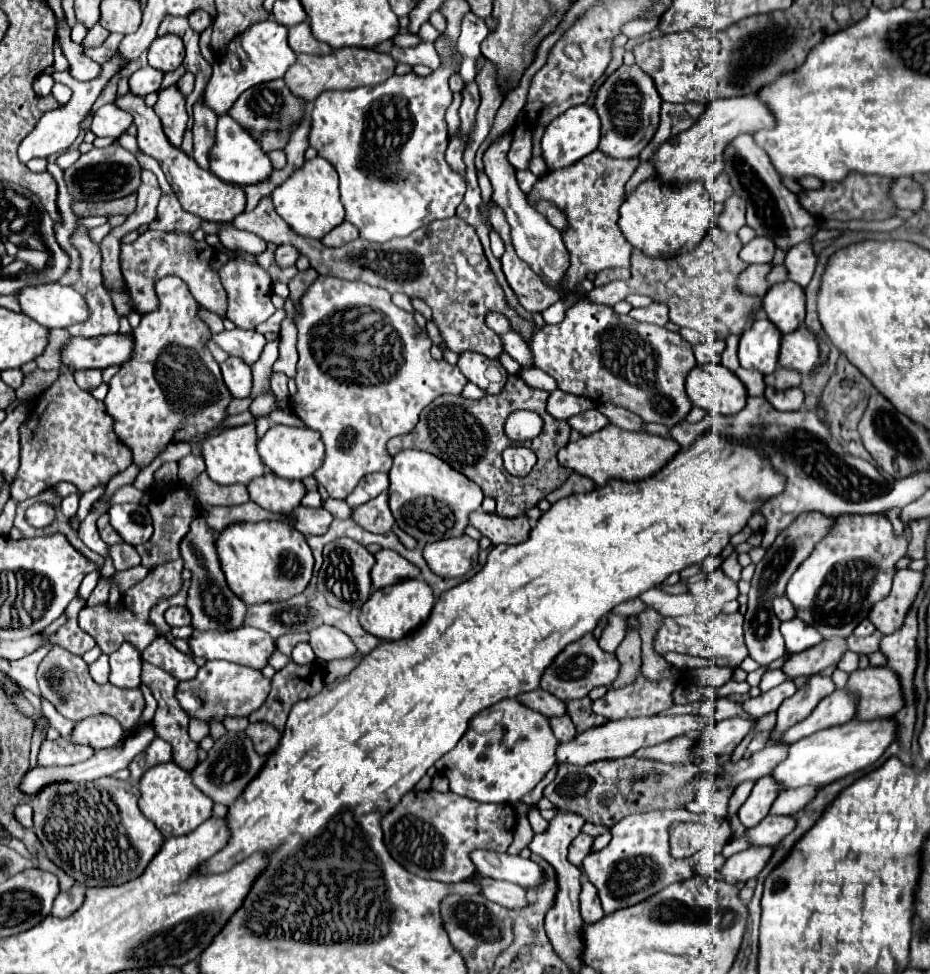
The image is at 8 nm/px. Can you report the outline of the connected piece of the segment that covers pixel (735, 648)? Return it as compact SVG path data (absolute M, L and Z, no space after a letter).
M740 612L734 614L722 614L706 624L696 622L690 616L676 616L676 618L664 618L658 636L656 636L656 650L658 654L666 652L666 650L674 650L674 652L682 652L682 654L690 654L690 656L702 656L712 660L716 666L728 666L728 668L736 668L742 658L746 658L748 650L744 644L744 616Z

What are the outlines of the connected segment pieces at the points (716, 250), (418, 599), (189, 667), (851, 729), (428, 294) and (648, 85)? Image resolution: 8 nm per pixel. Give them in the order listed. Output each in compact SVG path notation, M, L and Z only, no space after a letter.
M712 224L706 238L688 254L678 254L672 258L650 258L640 250L632 252L632 278L628 282L610 282L602 288L594 288L588 292L588 300L594 304L614 306L630 294L646 294L654 302L668 304L670 322L680 328L692 328L702 336L710 338L726 338L728 334L740 334L746 330L748 320L746 314L754 308L760 308L760 298L738 300L736 292L736 276L746 268L746 264L738 258L742 244L736 234L726 234Z
M404 580L400 584L390 584L388 588L378 588L370 594L368 602L362 606L360 624L370 634L382 640L398 640L424 624L432 612L434 594L424 580Z
M156 636L156 640L144 648L142 658L178 680L192 680L198 672L198 664L190 654L180 652L174 644L170 644L164 636Z
M854 718L848 724L842 724L838 728L826 728L794 742L788 748L788 756L772 770L770 776L780 784L780 790L830 784L838 778L844 778L848 774L854 774L874 764L882 756L882 752L890 746L894 734L896 734L896 724L892 720L862 722Z
M264 196L260 204L252 212L240 214L234 222L236 228L258 234L262 240L272 244L290 244L300 250L300 254L308 256L310 266L324 276L336 276L344 280L360 280L372 286L380 286L394 292L404 292L410 298L422 298L430 308L432 316L446 340L446 346L456 354L466 350L476 350L484 356L494 356L504 350L496 332L492 332L484 324L484 316L488 308L496 308L496 312L504 312L516 330L524 336L524 340L532 334L532 324L518 318L514 310L508 308L502 288L498 286L494 272L488 266L482 244L470 224L452 216L448 220L434 220L428 226L418 228L406 238L396 238L386 244L372 244L368 240L356 238L352 244L344 244L340 248L324 248L320 240L310 240L298 236L280 220L276 214L270 196Z
M622 64L614 70L596 92L594 110L602 120L602 138L598 150L612 158L636 158L654 138L660 122L662 98L656 90L654 80L638 68L638 64Z

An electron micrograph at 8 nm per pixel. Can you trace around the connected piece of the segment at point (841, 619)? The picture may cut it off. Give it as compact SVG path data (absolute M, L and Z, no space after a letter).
M840 516L836 528L792 574L786 596L794 604L796 616L812 624L824 638L848 638L858 626L858 618L862 622L872 604L890 592L894 564L904 552L906 538L892 534L886 516Z

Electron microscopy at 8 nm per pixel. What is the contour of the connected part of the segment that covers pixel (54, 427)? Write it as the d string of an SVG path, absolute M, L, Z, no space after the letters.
M60 374L48 390L32 400L29 419L20 424L20 446L20 468L10 486L10 496L16 502L32 498L62 480L72 482L80 492L88 492L96 486L106 486L112 476L124 472L132 464L132 452L112 430L112 418L104 412L104 402L96 400L90 392L78 388L72 374Z

